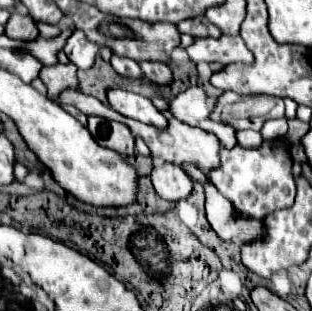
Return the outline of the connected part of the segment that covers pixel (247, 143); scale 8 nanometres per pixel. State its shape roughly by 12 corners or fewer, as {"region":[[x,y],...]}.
{"region":[[239,130],[237,144],[255,148],[261,134],[255,130]]}

